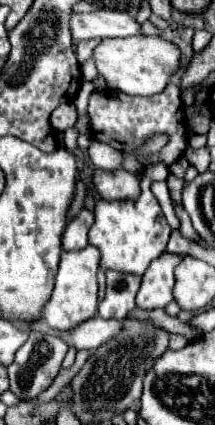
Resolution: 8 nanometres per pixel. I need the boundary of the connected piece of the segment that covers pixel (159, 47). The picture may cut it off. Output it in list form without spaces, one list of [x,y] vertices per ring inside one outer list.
[[[124,37],[124,39],[102,39],[92,51],[98,73],[106,79],[110,89],[128,95],[156,95],[160,93],[174,71],[178,69],[180,51],[162,37]]]

